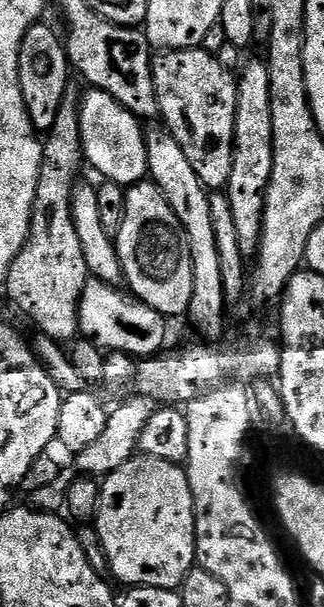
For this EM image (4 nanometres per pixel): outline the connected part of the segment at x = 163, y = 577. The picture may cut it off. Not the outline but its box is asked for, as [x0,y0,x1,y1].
[93,453,196,591]

